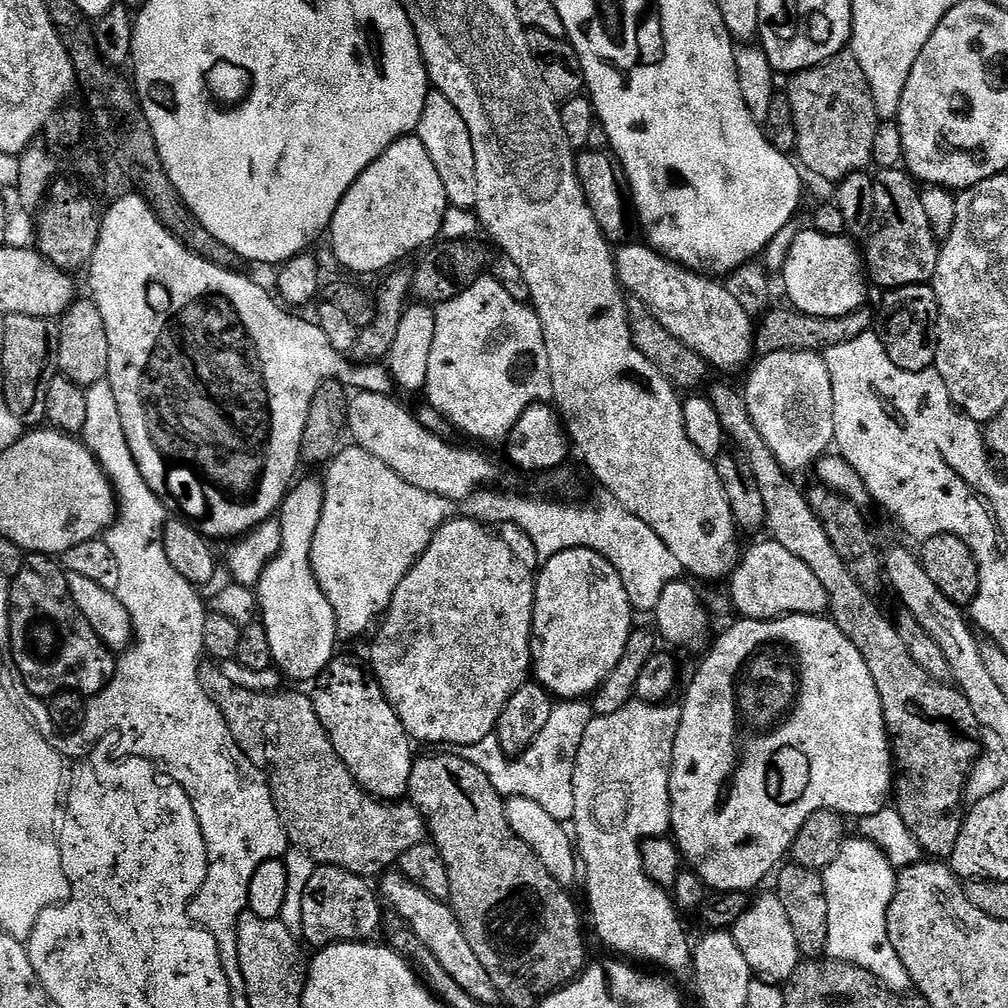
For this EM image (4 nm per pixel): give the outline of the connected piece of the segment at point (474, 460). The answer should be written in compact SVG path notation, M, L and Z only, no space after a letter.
M357 391L347 401L346 432L352 435L351 443L374 454L378 462L386 462L410 486L438 494L453 502L466 502L475 496L496 476L496 468L480 452L468 448L455 448L447 444L443 435L426 430L415 415L412 416L395 400L392 394L374 394Z

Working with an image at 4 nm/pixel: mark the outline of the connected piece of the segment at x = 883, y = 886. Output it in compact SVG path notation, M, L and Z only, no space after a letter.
M863 838L845 839L842 850L834 862L825 868L822 875L826 886L826 906L828 907L828 950L827 959L841 960L847 964L858 966L870 974L874 974L877 980L885 988L892 989L897 994L904 994L913 987L910 974L906 966L902 966L902 958L894 950L888 933L888 911L890 902L896 893L897 869L885 858L884 852L873 840Z

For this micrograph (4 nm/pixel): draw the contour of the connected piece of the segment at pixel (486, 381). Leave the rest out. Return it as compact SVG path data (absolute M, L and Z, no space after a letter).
M480 276L455 298L436 308L434 346L424 387L430 407L458 431L476 440L507 441L512 427L531 404L551 401L549 370L546 342L536 311L527 303L515 301L496 278Z

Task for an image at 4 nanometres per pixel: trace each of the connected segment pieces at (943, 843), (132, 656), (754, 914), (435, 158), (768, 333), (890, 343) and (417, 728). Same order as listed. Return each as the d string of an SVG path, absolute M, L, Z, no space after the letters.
M716 384L710 390L707 389L706 395L714 410L717 411L718 420L722 423L725 437L736 444L739 455L754 470L754 479L758 481L758 490L762 490L762 506L766 506L766 532L771 539L776 540L794 558L802 558L810 570L814 570L814 575L818 582L822 582L822 590L826 590L828 595L828 612L830 619L858 646L858 654L870 666L870 678L874 678L874 686L878 686L878 694L882 698L882 710L884 711L884 721L888 727L888 739L892 750L894 761L894 807L902 814L902 822L910 826L910 834L920 843L921 849L928 852L932 858L951 857L956 839L960 833L960 824L952 815L960 808L960 799L963 801L966 796L968 786L968 776L972 773L972 768L976 765L976 759L982 754L982 729L978 718L974 718L974 710L970 710L970 702L960 693L959 688L951 683L935 680L910 658L910 653L906 650L906 645L902 638L898 638L898 630L891 619L884 617L884 612L875 604L873 597L862 585L856 581L854 574L842 562L842 554L834 550L834 542L830 542L830 536L822 526L822 522L816 516L816 511L810 506L807 495L795 484L793 477L785 472L774 457L770 446L766 445L766 440L762 438L758 428L754 426L753 419L750 418L749 411L746 410L743 395L726 384Z
M107 379L99 380L86 391L86 426L82 443L94 453L116 494L118 515L115 524L108 529L106 539L114 558L118 558L118 586L115 594L122 606L126 606L134 629L134 643L117 659L114 678L101 690L100 695L87 701L88 711L92 714L105 712L112 716L106 720L106 725L114 732L122 732L124 738L117 738L118 741L122 743L128 740L126 744L130 744L134 740L134 750L130 750L130 754L149 757L155 762L170 760L172 764L176 752L199 752L204 742L222 745L230 736L228 723L222 718L215 702L208 698L200 681L200 666L205 655L202 630L209 613L204 612L206 604L197 585L186 582L186 578L182 578L182 574L170 566L170 558L166 558L164 528L170 519L170 512L154 494L154 490L150 490L146 478L142 478L142 470L138 470L134 462L134 454L126 442L126 430L122 426L122 414L118 414L118 401Z
M770 892L762 895L757 901L754 900L742 918L733 925L730 933L748 961L753 975L768 984L780 986L787 983L802 962L786 908L775 893Z
M429 91L426 106L422 110L422 118L414 134L420 139L422 146L426 146L426 154L430 154L430 162L434 162L434 170L438 170L438 178L442 180L442 190L446 192L449 205L453 208L475 209L478 186L474 146L470 138L470 130L466 130L466 122L463 121L462 114L454 110L454 104L441 92Z
M865 306L845 316L826 318L825 316L808 316L791 307L773 307L764 312L754 332L754 348L757 353L765 352L818 352L824 353L828 348L843 346L845 342L854 342L862 334L870 331L874 324L874 312Z
M931 283L915 284L914 286L902 286L893 288L883 293L884 301L878 308L878 335L890 362L907 372L926 372L936 362L936 320L940 316L940 307L936 291Z
M453 518L438 529L420 561L402 578L372 644L372 675L395 708L404 731L424 744L477 744L493 735L506 702L532 672L533 573L528 573L511 546L499 540L489 525L463 519Z

